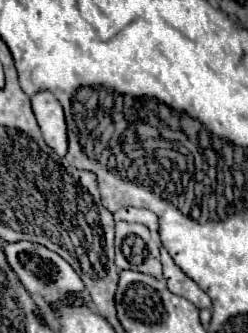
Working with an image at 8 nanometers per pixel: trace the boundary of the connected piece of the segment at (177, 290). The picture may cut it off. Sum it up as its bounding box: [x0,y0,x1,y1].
[160,247,212,309]

